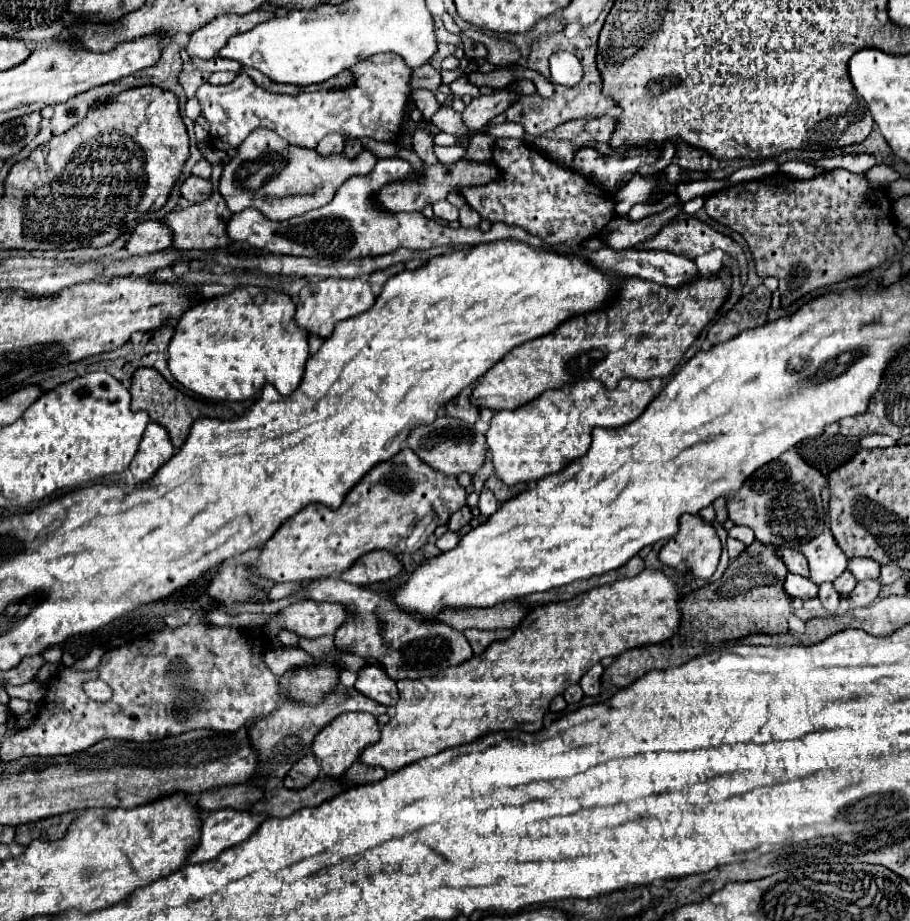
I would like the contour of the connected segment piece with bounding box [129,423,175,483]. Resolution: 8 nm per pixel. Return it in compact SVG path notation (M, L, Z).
M149 423L139 443L139 449L129 465L129 471L137 483L143 483L153 477L155 471L173 457L173 453L175 449L169 441L167 429L157 423Z

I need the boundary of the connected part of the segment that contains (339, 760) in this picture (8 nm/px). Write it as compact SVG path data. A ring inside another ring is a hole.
M343 713L341 717L333 719L321 733L317 733L313 741L313 753L321 761L321 769L325 775L339 779L353 763L359 761L361 753L377 743L381 737L381 727L371 713Z

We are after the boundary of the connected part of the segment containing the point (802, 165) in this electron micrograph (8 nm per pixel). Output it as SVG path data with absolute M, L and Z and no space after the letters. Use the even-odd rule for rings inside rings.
M785 161L779 165L779 171L793 175L793 177L801 177L801 179L809 179L809 177L815 177L819 173L825 173L825 169L817 169L805 161Z

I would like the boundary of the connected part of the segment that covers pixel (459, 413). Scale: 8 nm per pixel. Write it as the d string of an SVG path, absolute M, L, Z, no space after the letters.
M461 393L461 397L457 397L457 401L451 401L447 405L447 415L475 423L479 419L479 409L477 409L477 405L471 403L471 393L465 393L465 395Z

